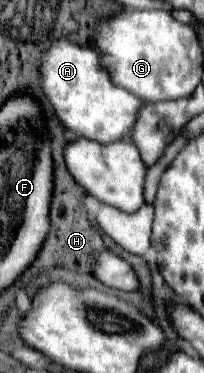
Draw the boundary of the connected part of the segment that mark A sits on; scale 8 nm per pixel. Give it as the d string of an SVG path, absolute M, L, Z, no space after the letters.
M67 40L53 42L41 60L41 76L43 94L53 104L57 118L67 130L75 130L79 136L105 144L123 140L133 132L143 100L113 84L113 76L103 66L101 54L95 48L69 44Z

